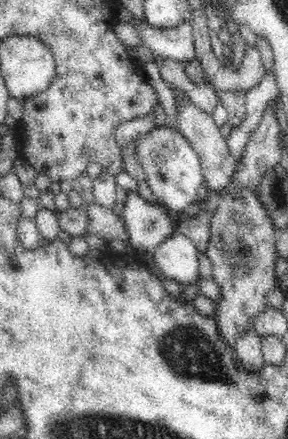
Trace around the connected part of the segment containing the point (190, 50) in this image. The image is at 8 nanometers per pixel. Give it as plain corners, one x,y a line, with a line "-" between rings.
132,16
130,24
140,36
140,46
146,47
154,56
178,61
179,63
190,63
195,59
195,44
193,38
193,27
190,21
180,22
177,26
156,29
145,20

